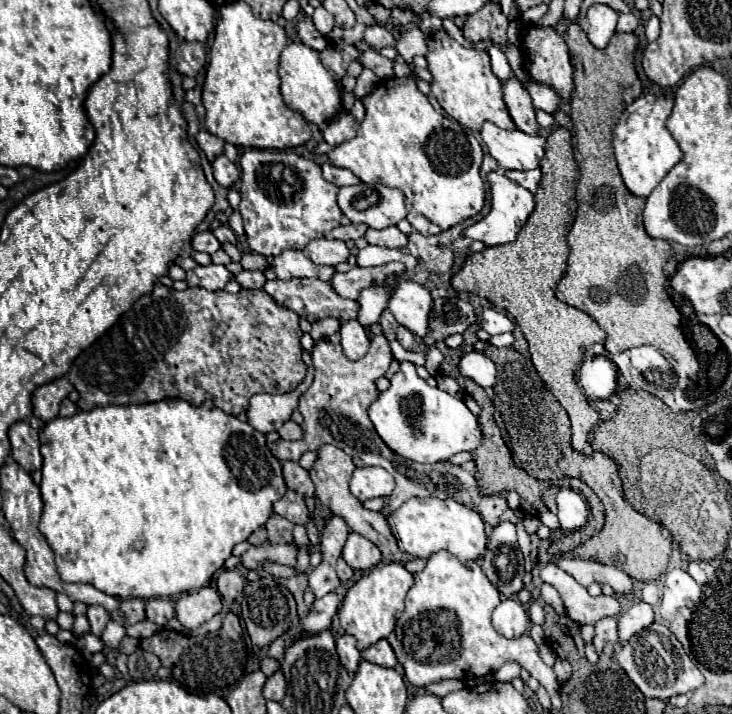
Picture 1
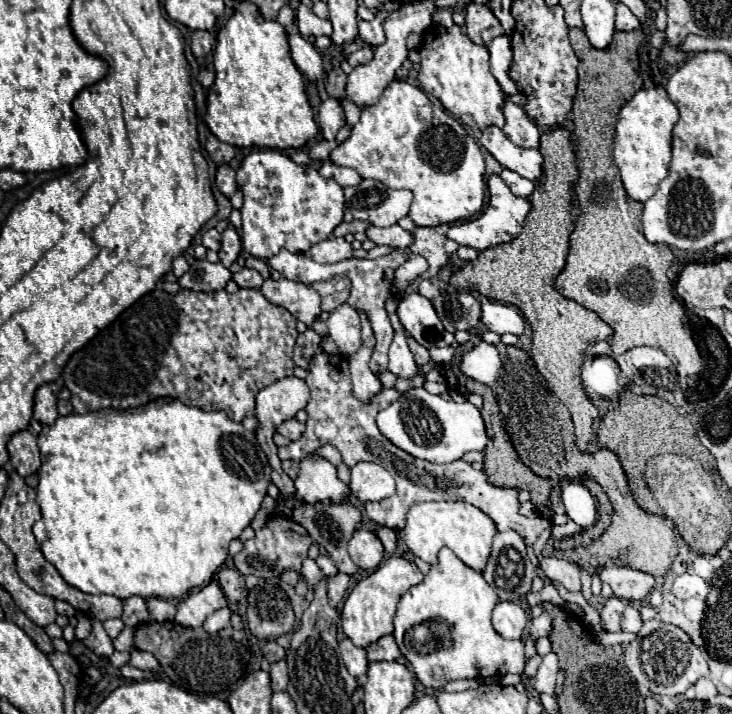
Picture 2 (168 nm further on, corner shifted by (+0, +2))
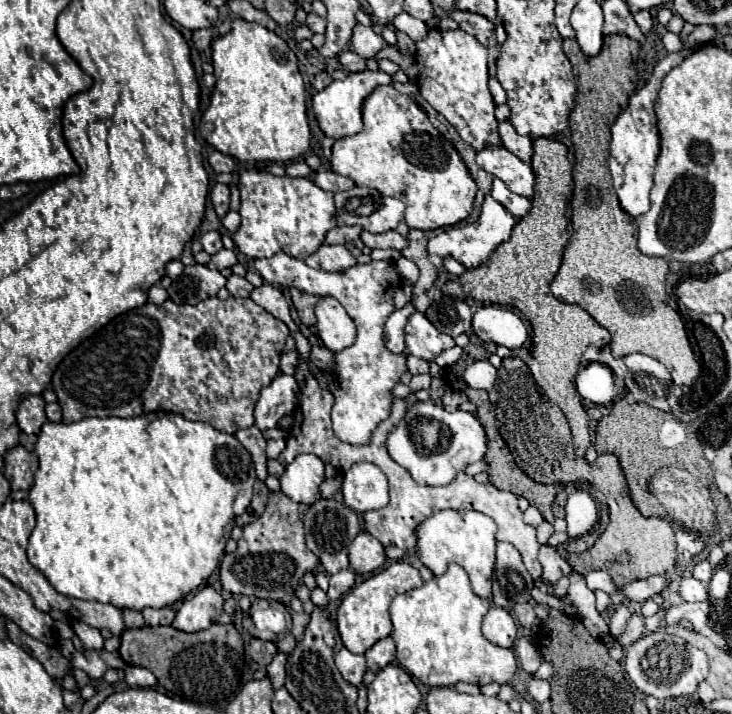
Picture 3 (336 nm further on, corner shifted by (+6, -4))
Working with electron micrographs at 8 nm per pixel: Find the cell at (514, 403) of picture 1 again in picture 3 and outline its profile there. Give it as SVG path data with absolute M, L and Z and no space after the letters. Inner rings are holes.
M504 358L502 366L498 370L498 402L496 402L496 420L498 420L498 430L502 434L502 438L506 440L510 452L514 454L514 458L518 460L520 468L534 480L540 484L574 484L588 482L592 486L596 486L604 496L606 496L606 504L610 508L610 524L606 526L604 534L596 540L596 544L580 554L567 552L565 544L556 547L559 554L562 554L573 571L585 576L591 570L606 570L614 582L618 586L626 586L634 580L642 580L654 574L666 574L670 570L674 570L676 566L676 538L674 538L674 528L672 522L668 522L666 518L644 518L638 508L632 504L630 492L628 492L628 484L624 478L624 472L620 468L620 462L614 454L600 454L593 463L584 460L584 458L576 458L574 456L574 448L572 448L572 434L570 434L570 426L566 416L562 414L562 410L552 404L548 398L544 398L530 374L530 368L520 360L520 358Z

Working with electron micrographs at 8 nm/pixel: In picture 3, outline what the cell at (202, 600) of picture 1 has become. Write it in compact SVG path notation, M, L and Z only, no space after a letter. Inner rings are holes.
M204 586L192 598L186 598L182 602L172 626L182 632L206 630L214 622L218 622L222 614L222 604L222 596L212 586Z

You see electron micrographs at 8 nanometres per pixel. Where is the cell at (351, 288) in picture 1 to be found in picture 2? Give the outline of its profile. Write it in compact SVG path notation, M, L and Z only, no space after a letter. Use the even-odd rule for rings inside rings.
M334 276L330 280L324 280L324 282L314 282L312 284L320 296L322 296L322 310L326 312L332 312L336 310L340 304L348 302L348 296L350 296L350 280L346 276Z

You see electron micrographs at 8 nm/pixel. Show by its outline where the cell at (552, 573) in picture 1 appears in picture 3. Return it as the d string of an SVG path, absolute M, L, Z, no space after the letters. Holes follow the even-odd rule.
M550 544L540 548L540 562L544 568L544 580L560 580L564 574L572 574L570 564Z

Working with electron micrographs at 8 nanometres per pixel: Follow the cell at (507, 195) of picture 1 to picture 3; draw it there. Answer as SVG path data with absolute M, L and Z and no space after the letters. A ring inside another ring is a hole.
M486 196L480 218L476 222L472 222L472 224L454 226L454 228L444 230L438 236L434 236L428 242L428 254L436 254L440 258L450 256L450 258L458 260L460 264L464 264L466 268L476 268L476 266L480 266L480 264L484 264L488 260L488 256L496 250L498 244L502 244L502 242L506 242L510 238L510 232L512 232L514 224L516 224L516 220L512 218L512 214L500 202L496 202L492 196Z

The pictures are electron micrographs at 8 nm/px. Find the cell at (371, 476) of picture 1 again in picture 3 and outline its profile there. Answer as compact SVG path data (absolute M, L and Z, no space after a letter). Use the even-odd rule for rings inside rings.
M354 464L344 472L344 504L356 512L378 510L388 504L388 480L374 464Z

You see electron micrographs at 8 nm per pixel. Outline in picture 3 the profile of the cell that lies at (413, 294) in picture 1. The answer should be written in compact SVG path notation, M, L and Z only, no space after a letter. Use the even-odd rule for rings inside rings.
M416 312L410 322L406 324L406 352L432 362L440 352L454 346L454 340L450 336L442 336L424 314Z

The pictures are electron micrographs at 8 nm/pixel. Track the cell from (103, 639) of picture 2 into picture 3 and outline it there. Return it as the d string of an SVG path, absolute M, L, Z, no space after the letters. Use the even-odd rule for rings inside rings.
M76 652L70 662L74 668L84 670L92 680L102 678L104 672L108 670L108 666L104 664L104 660L100 658L98 652Z

